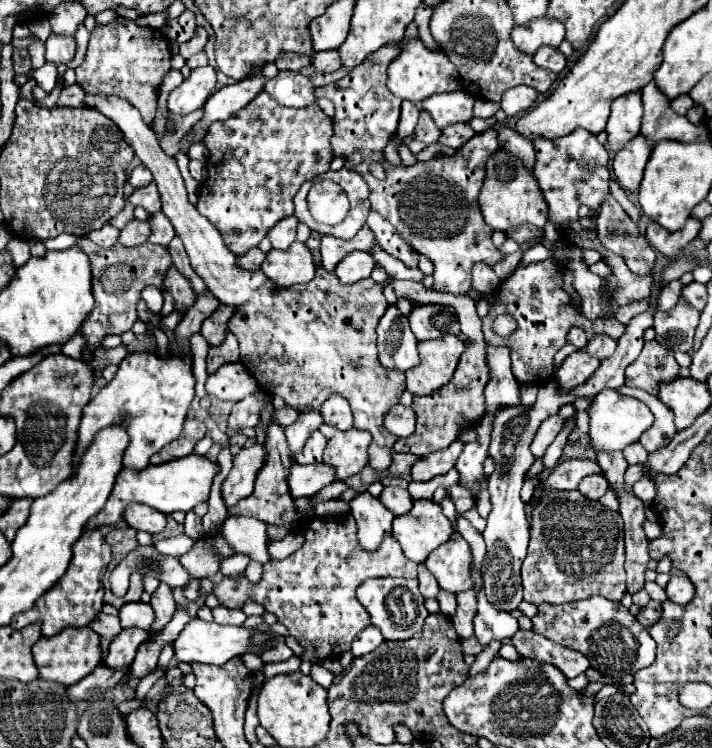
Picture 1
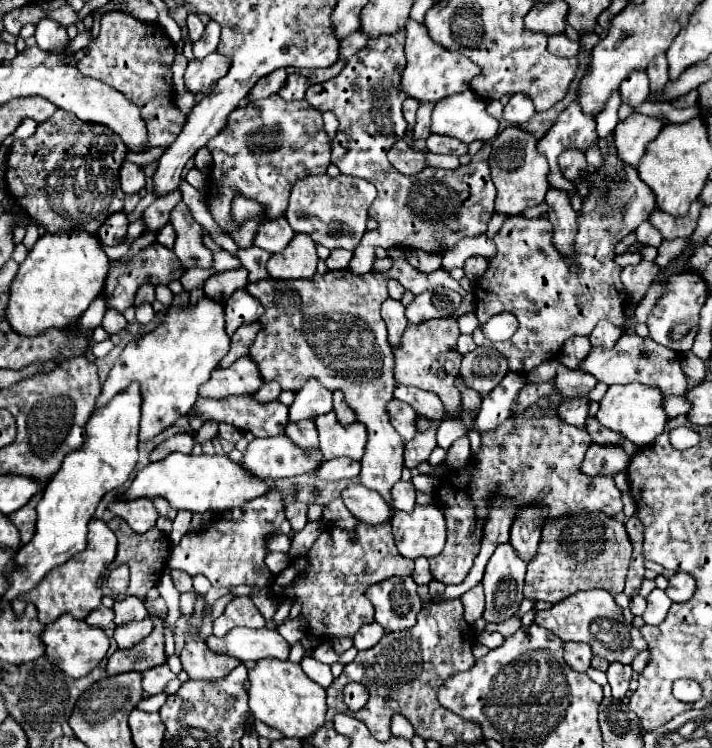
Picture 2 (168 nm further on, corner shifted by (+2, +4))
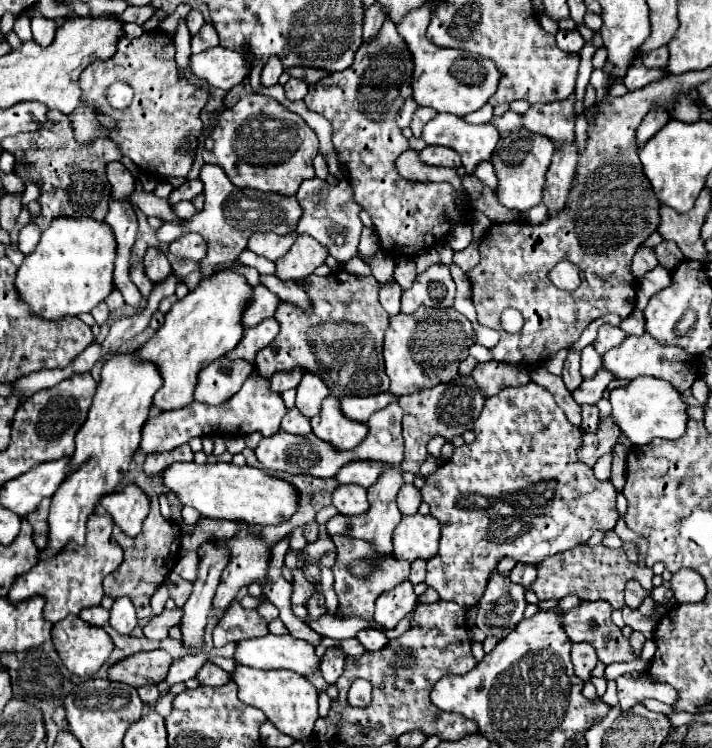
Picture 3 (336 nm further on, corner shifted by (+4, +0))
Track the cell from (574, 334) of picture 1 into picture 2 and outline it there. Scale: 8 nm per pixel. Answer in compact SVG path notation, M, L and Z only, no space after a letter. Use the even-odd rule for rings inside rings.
M573 335L573 339L569 337L561 349L561 361L567 369L577 369L577 361L581 361L581 357L585 357L589 353L591 345L589 339L583 335Z

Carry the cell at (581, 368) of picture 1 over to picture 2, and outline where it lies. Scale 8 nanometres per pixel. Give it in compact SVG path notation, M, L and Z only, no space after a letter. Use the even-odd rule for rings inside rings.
M637 335L633 337L621 337L613 349L591 349L589 355L579 363L581 371L591 373L597 377L597 381L613 385L627 385L627 383L643 383L651 387L659 387L663 395L683 395L687 389L687 377L681 371L679 365L679 353L657 345L653 339L641 339Z

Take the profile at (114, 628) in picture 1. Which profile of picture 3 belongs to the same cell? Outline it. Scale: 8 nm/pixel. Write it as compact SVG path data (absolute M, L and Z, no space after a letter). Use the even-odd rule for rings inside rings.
M97 605L97 607L87 607L87 609L83 609L83 611L79 613L79 617L81 617L85 623L89 623L89 625L103 627L103 625L109 621L109 611L103 609L101 605Z

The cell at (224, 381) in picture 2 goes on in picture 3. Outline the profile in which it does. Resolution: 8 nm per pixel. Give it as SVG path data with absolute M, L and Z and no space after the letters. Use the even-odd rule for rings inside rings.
M225 355L217 361L209 363L203 371L199 371L197 387L195 387L195 401L219 405L233 397L247 377L253 373L253 365L243 359L227 359Z

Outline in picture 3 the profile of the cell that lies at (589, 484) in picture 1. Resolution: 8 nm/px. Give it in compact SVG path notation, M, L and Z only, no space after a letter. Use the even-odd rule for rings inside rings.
M527 383L527 385L521 385L519 389L503 389L503 393L497 393L495 397L487 399L487 405L483 409L483 413L479 415L479 419L475 421L475 441L473 443L465 443L461 447L455 449L453 457L445 463L441 463L431 475L425 477L425 485L421 487L421 495L423 495L423 501L429 503L431 507L431 515L441 523L441 539L439 539L439 551L433 559L427 561L427 579L425 583L429 587L433 587L439 597L443 601L453 601L465 609L473 607L479 603L479 599L483 597L485 593L485 587L487 587L487 581L491 579L493 571L497 569L499 561L503 557L509 557L517 563L533 563L533 565L539 565L545 557L553 557L557 553L563 553L567 549L573 549L577 545L581 545L583 541L587 541L595 531L609 531L615 527L617 523L617 509L615 509L615 489L609 481L597 481L595 475L593 475L593 469L583 465L579 459L577 459L577 449L579 449L579 441L581 441L581 429L575 429L569 425L563 409L559 409L559 405L555 403L555 399L551 397L551 393L547 393L547 389L535 385L535 383Z

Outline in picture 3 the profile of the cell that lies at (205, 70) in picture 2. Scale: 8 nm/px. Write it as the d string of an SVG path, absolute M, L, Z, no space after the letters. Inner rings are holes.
M221 45L193 55L191 63L195 77L207 81L211 87L225 91L243 83L247 79L247 73L251 71L251 65L247 63L243 53L225 49Z

